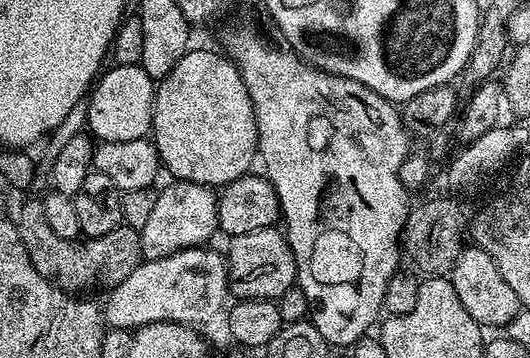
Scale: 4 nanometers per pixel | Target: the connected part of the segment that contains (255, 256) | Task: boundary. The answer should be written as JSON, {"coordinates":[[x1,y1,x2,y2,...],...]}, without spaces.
{"coordinates":[[277,227,261,228,235,236,229,243,230,249,224,252,226,269,231,293,238,300,274,300,282,296,284,290,295,287,298,271,285,231]]}

